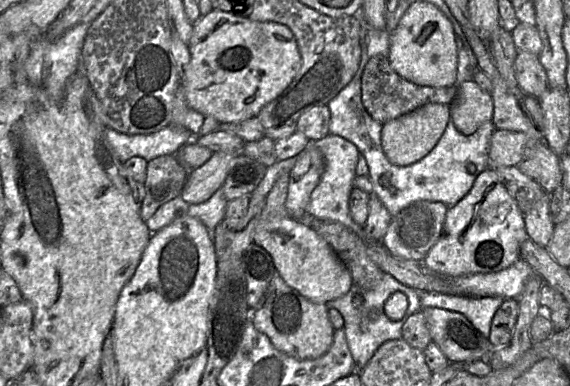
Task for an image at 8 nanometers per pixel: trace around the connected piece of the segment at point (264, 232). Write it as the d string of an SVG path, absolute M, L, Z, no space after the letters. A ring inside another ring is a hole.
M289 215L272 220L260 219L254 232L253 243L263 247L271 255L276 271L288 286L315 303L327 304L345 295L353 284L348 267L304 220Z

